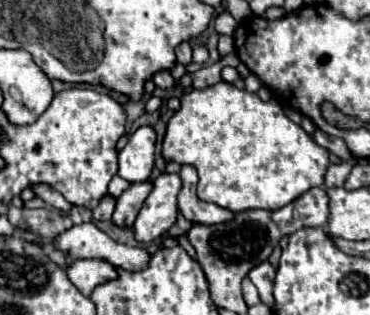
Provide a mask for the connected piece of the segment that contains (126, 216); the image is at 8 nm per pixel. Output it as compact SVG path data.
M139 182L131 184L119 198L113 214L113 224L119 228L131 228L135 222L137 212L141 210L145 198L151 192L151 182Z

